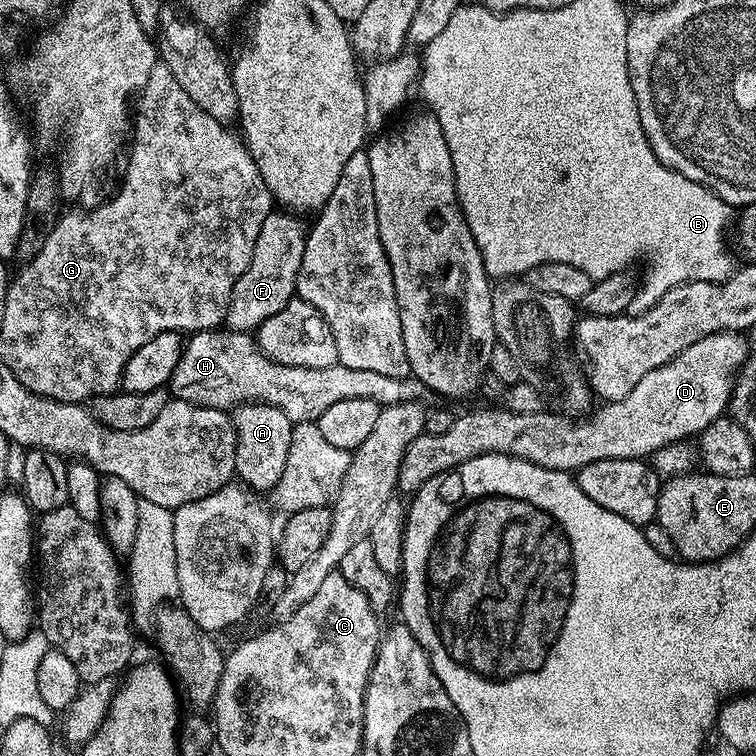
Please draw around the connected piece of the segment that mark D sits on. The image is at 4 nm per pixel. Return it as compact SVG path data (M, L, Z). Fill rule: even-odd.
M741 333L710 334L694 342L694 346L686 346L686 350L666 362L666 366L650 370L626 398L601 403L601 408L597 407L585 424L564 414L555 416L551 410L509 412L507 407L500 406L461 411L450 430L443 434L424 434L410 442L402 458L399 491L415 494L430 478L487 452L517 456L543 468L569 474L599 460L651 457L662 446L687 441L687 436L697 437L725 415L732 398L732 385L747 359L748 341Z

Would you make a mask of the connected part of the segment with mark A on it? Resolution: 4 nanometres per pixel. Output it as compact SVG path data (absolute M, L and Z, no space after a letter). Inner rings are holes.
M249 402L241 404L231 413L236 428L236 476L244 479L249 489L271 489L286 466L286 454L290 448L292 420L278 410L278 406Z

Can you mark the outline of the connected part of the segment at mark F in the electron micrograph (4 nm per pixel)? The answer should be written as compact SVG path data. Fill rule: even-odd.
M273 210L268 213L266 222L262 222L262 230L258 230L258 242L254 242L254 254L250 258L250 266L238 278L234 290L230 294L228 309L223 323L231 331L255 333L266 318L278 314L286 302L296 296L296 279L304 253L304 237L306 224L287 210Z

